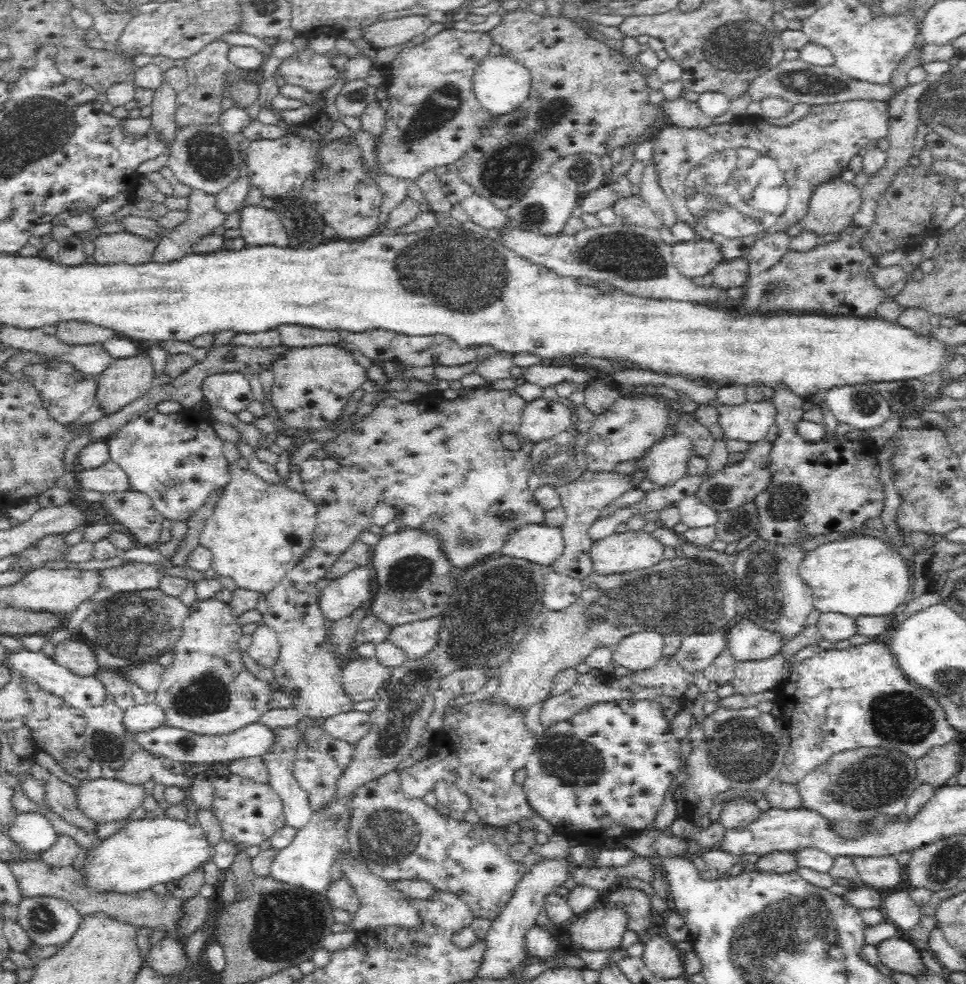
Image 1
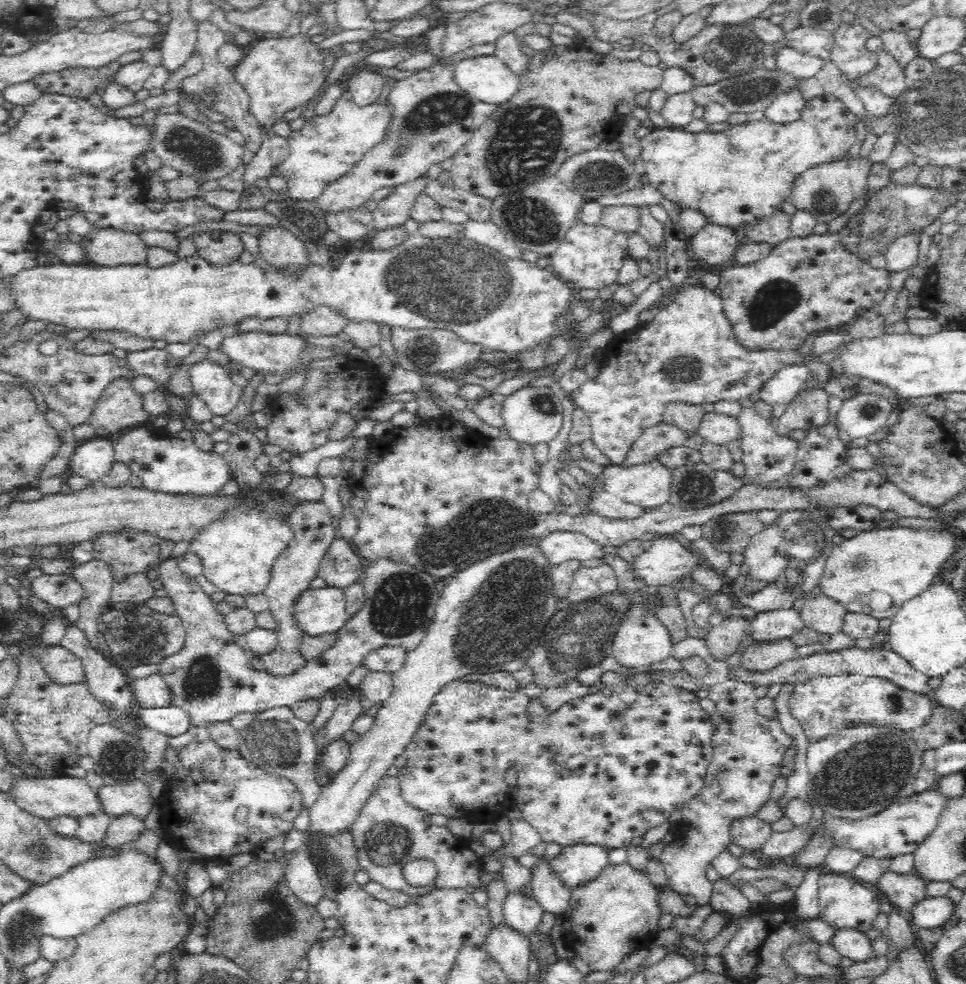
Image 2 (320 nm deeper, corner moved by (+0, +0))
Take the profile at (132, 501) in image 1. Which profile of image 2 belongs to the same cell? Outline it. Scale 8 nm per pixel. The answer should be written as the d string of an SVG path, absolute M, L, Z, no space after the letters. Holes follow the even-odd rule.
M118 528L104 530L95 535L93 541L93 558L104 559L110 563L115 581L124 579L134 572L147 572L149 566L159 562L160 538L156 532L138 530L137 528Z

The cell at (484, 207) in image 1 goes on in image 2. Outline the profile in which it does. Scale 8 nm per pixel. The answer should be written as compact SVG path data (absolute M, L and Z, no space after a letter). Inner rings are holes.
M468 218L461 226L465 236L472 242L477 242L481 246L486 244L510 258L521 256L521 249L512 244L505 232L500 230L491 219L480 221Z

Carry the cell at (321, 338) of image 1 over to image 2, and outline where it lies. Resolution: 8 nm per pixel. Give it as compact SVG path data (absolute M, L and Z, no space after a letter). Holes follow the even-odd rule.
M318 309L301 320L297 335L300 337L322 338L330 336L333 340L347 326L344 318L339 318L328 309Z

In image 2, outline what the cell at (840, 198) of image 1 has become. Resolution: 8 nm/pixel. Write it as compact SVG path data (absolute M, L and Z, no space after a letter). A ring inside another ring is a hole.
M842 159L838 162L818 165L806 169L794 181L791 203L797 208L810 213L818 223L832 222L834 218L842 216L854 200L864 196L866 178L872 162L870 160Z

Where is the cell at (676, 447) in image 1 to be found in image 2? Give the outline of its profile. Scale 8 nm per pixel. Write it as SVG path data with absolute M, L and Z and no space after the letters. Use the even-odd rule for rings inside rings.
M661 459L628 468L610 464L603 468L603 478L604 488L618 498L641 507L658 506L669 501L673 469Z

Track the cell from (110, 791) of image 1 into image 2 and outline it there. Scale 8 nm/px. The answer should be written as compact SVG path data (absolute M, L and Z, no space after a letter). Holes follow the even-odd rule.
M62 773L42 780L24 780L18 777L17 781L9 794L13 795L14 799L17 800L18 807L46 821L62 816L74 818L78 822L82 818L106 812L106 808L102 807L102 800L98 795L98 790L90 788L90 784L85 779L81 780Z

